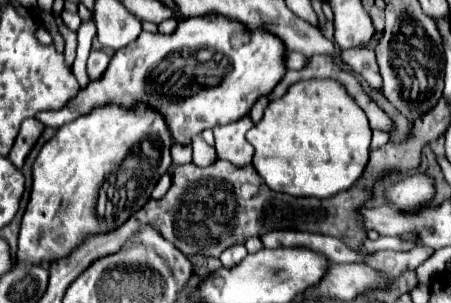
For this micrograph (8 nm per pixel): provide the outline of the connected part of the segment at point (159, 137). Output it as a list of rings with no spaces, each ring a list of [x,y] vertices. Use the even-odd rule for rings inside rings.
[[[142,102],[134,104],[132,108],[104,104],[58,128],[58,132],[42,146],[32,166],[34,182],[20,228],[18,260],[40,264],[44,258],[52,260],[52,256],[64,256],[64,252],[68,252],[68,248],[76,248],[76,244],[80,244],[80,240],[88,236],[88,232],[110,232],[112,228],[124,224],[124,220],[128,220],[132,212],[146,204],[152,188],[156,186],[160,176],[166,174],[168,166],[172,164],[172,144],[174,138],[168,130],[164,114]]]

